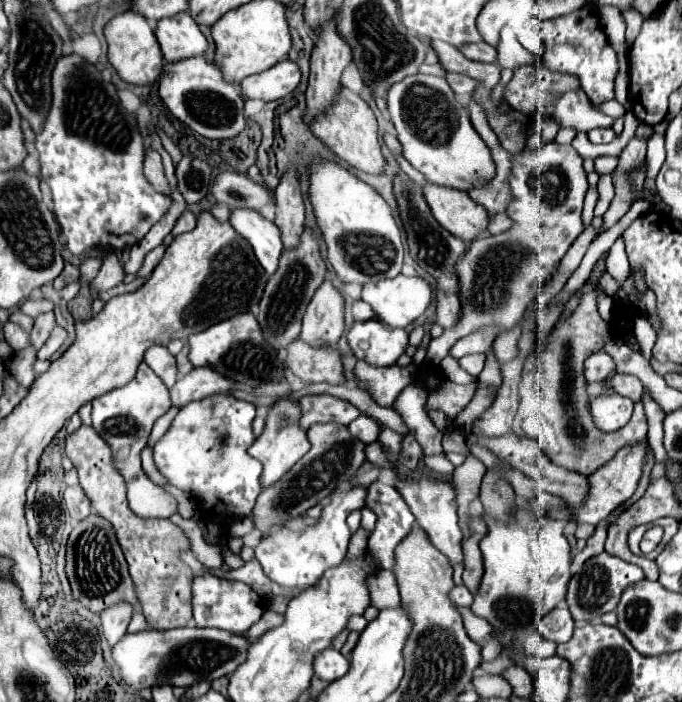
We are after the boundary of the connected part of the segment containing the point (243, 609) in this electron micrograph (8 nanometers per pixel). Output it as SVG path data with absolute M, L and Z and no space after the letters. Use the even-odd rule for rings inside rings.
M211 574L197 576L193 582L193 618L199 628L221 628L229 632L245 632L249 630L267 610L265 598L261 598L251 586L245 582L223 580Z

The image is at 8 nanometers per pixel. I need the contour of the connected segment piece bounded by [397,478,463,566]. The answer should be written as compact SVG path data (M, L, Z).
M397 478L397 490L401 492L401 496L405 498L407 506L411 508L415 522L427 532L429 540L433 542L433 546L445 554L451 562L451 566L459 564L463 560L463 552L461 552L461 528L457 524L457 508L453 504L455 500L455 490L451 488L451 484L447 484L445 480L401 480Z

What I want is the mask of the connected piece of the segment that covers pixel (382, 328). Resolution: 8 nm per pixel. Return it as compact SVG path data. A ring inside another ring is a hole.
M371 318L355 322L347 332L347 344L355 358L373 366L393 366L405 352L407 332L401 328L389 328L381 320Z

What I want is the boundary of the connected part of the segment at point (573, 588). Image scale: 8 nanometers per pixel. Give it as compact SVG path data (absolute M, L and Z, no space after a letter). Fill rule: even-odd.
M601 554L601 556L593 556L589 558L583 568L571 578L569 582L569 590L567 590L567 604L569 604L569 610L573 614L573 620L585 620L585 622L591 622L599 616L603 616L605 612L611 612L617 608L619 604L619 598L623 594L623 590L627 586L633 586L637 582L641 582L645 578L643 570L617 558L617 556L607 556L607 554Z

